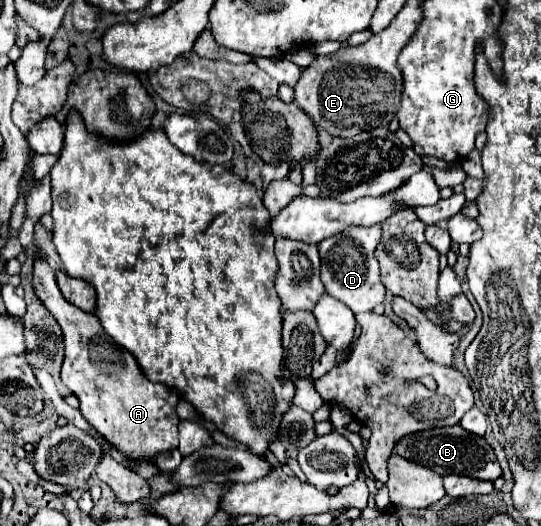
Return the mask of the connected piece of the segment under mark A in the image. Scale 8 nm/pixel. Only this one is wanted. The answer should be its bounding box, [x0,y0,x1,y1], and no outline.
[33,258,181,460]

